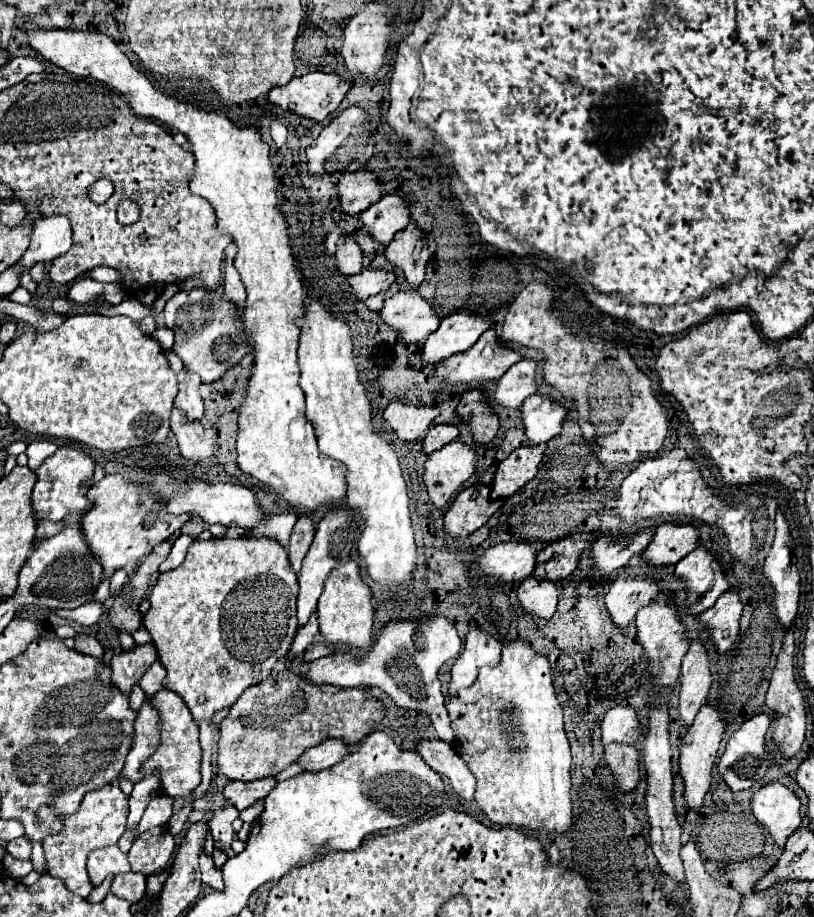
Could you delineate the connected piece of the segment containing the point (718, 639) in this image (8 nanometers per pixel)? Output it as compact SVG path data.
M734 589L718 597L714 607L700 613L698 619L710 629L710 639L714 641L720 653L726 653L736 641L740 629L740 615L742 615L742 603Z

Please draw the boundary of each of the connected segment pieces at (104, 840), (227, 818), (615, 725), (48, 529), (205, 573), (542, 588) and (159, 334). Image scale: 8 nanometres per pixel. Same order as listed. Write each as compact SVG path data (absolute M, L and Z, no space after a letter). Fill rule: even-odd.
M108 783L102 789L88 791L80 809L62 821L62 831L58 835L48 835L42 841L44 857L48 863L48 875L58 877L66 883L66 887L82 897L88 897L94 885L86 873L86 857L94 847L116 845L118 839L124 835L126 829L126 815L128 815L128 797L120 791L116 783Z
M228 807L222 811L216 811L216 817L208 823L214 841L220 841L222 845L230 847L234 841L234 829L232 829L232 821L238 817L238 809L236 807Z
M630 705L612 707L602 721L602 745L634 745L642 737L638 713Z
M40 521L36 529L36 539L40 541L42 537L52 537L60 531L60 523L50 523L50 521Z
M250 537L194 539L184 563L160 575L149 597L152 605L142 617L142 625L148 629L152 643L158 649L158 659L168 671L162 685L184 699L198 723L210 723L216 711L232 707L244 689L262 683L274 671L276 663L286 657L298 629L296 597L298 579L290 567L288 553L280 543ZM226 597L228 607L224 607L222 639L222 603ZM220 669L226 669L226 673L222 675Z
M528 577L518 587L518 599L524 611L540 619L550 619L558 605L558 587L548 579Z
M158 327L158 329L152 333L152 337L164 347L164 351L171 349L174 344L174 332L167 327Z

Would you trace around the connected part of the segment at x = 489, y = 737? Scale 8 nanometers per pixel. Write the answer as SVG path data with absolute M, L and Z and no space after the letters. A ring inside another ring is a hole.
M510 639L502 647L500 663L496 667L482 667L480 673L478 673L478 679L470 687L462 689L456 697L446 697L446 709L448 709L448 715L450 715L452 729L456 733L456 737L454 737L454 749L462 757L462 761L470 769L470 773L476 777L474 799L476 799L478 807L488 815L488 819L492 823L498 823L498 825L516 825L516 827L526 827L526 829L536 829L536 831L564 833L570 827L570 823L572 823L572 803L570 803L570 743L568 743L568 737L566 737L566 731L564 731L564 711L562 711L562 705L560 705L560 701L556 697L556 691L554 691L550 661L546 657L538 655L528 643L524 643L520 639Z

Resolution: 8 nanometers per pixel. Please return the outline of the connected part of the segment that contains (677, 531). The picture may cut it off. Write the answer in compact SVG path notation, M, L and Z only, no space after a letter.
M666 521L658 525L654 541L644 551L644 557L654 567L670 567L684 559L690 551L698 547L700 533L694 525L680 521Z

